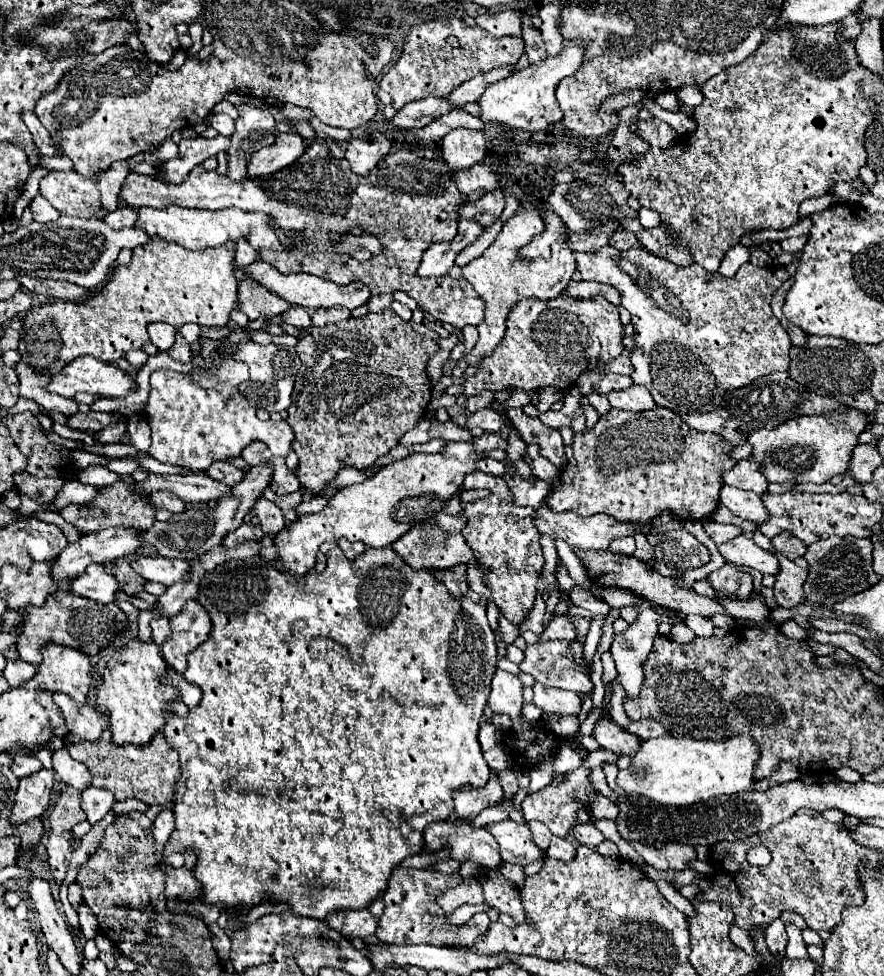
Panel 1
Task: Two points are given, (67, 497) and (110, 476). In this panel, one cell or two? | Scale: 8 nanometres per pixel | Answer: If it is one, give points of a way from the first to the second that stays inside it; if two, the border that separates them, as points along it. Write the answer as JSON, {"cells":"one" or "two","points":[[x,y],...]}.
{"cells":"two","points":[[77,477],[78,481],[81,481],[82,483],[88,485],[97,485],[98,487],[103,488]]}

